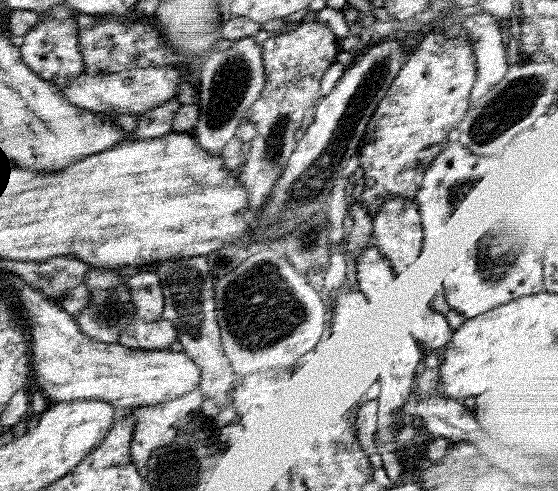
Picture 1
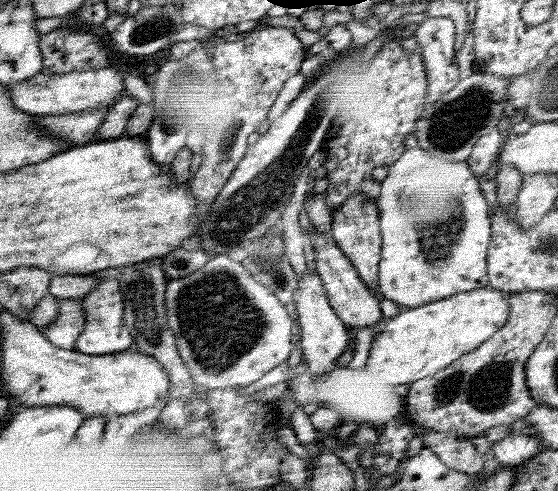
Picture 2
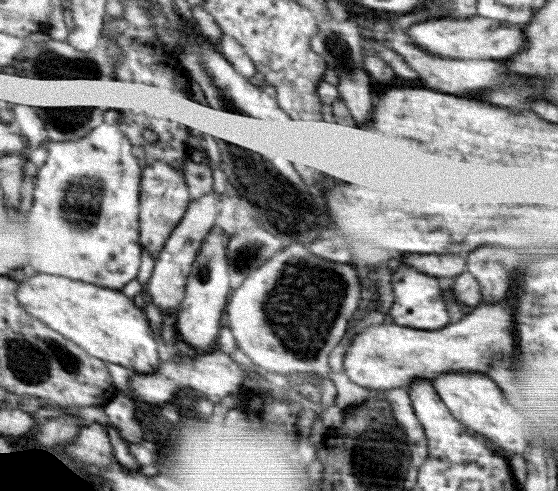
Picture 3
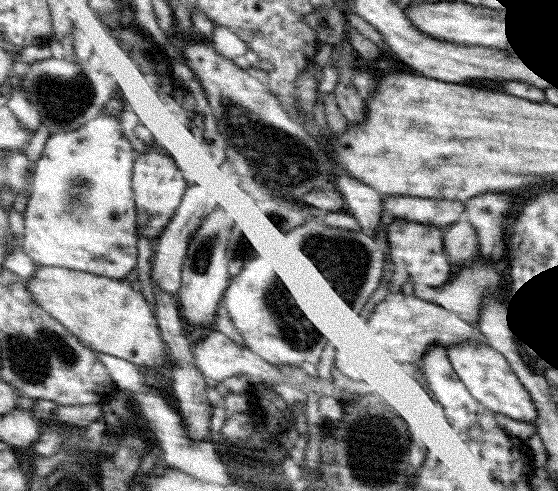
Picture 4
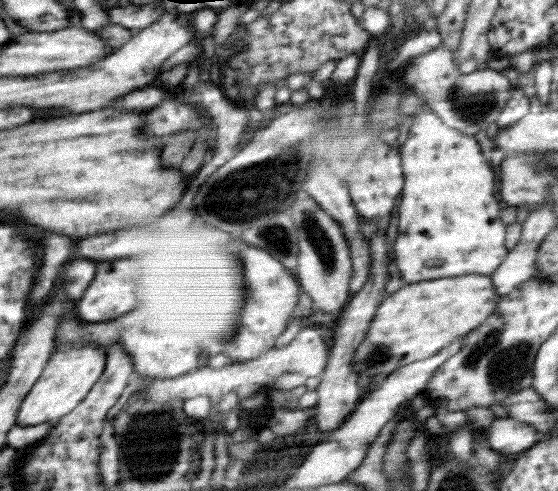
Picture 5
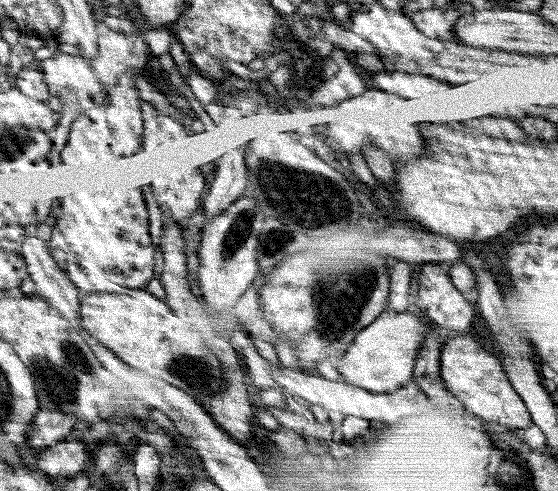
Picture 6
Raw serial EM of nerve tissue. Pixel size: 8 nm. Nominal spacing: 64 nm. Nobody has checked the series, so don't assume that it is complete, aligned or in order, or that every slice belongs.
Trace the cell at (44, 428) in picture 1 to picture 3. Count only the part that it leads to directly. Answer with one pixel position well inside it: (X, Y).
(472, 397)

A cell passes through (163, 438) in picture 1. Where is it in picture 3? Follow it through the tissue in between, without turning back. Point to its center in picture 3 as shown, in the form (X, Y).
(400, 399)

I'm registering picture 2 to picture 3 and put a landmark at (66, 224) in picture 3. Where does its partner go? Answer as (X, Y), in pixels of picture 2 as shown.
(451, 237)

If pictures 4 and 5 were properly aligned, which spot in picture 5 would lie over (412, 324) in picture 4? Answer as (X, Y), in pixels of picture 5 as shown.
(138, 338)

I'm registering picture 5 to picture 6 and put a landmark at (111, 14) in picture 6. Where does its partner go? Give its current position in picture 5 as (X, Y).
(435, 32)

